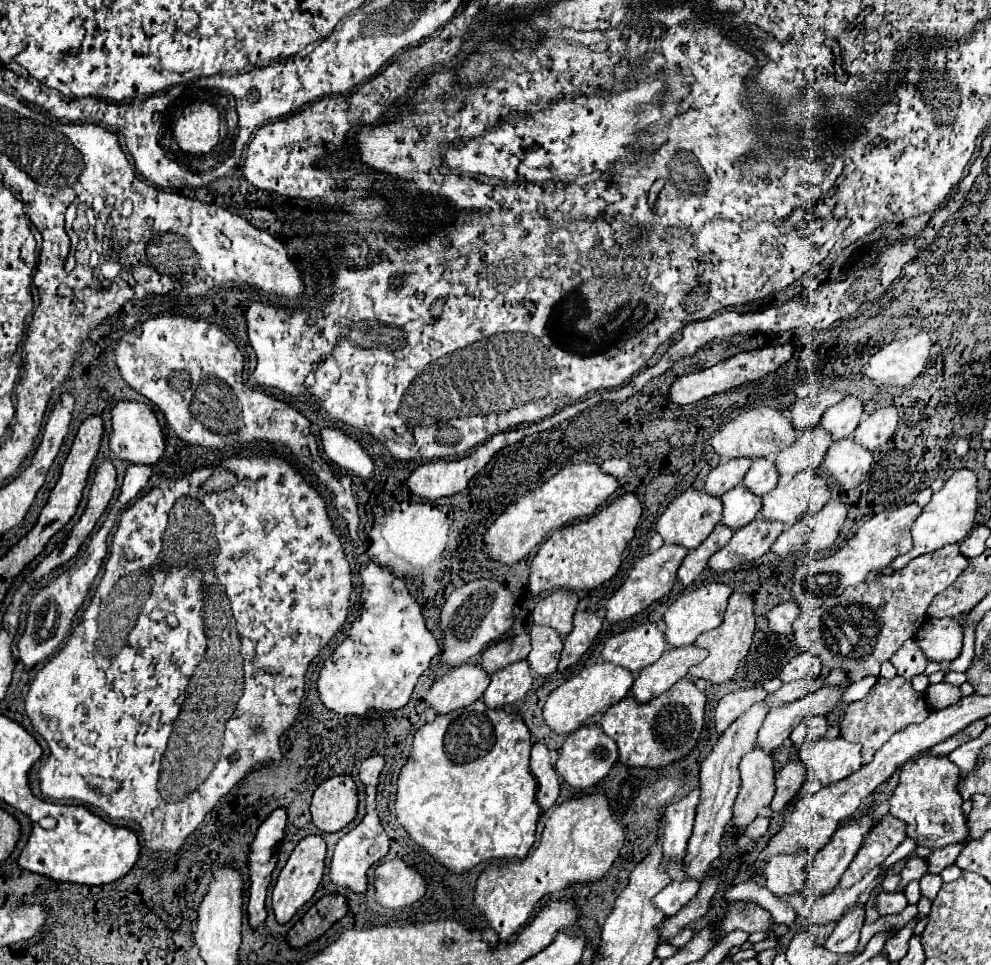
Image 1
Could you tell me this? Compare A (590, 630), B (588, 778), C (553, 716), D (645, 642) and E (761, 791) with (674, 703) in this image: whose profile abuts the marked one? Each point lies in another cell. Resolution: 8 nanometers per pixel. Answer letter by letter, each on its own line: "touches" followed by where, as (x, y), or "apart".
A: apart
B: touches (611, 738)
C: touches (615, 702)
D: apart
E: apart

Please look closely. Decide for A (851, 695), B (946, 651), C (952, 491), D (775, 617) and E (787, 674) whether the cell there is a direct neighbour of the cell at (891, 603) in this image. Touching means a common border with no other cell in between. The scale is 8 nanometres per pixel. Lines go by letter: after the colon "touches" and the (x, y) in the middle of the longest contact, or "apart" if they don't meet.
A: touches (866, 676)
B: touches (920, 628)
C: touches (926, 553)
D: touches (793, 623)
E: touches (815, 654)

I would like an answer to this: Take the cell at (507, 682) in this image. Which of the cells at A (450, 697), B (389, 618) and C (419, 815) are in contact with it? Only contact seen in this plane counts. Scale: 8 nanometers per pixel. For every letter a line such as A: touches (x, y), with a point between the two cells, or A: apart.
A: touches (487, 685)
B: apart
C: touches (488, 706)

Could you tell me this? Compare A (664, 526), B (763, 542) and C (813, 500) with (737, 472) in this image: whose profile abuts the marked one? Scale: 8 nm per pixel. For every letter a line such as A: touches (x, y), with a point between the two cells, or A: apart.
A: touches (711, 494)
B: apart
C: apart

